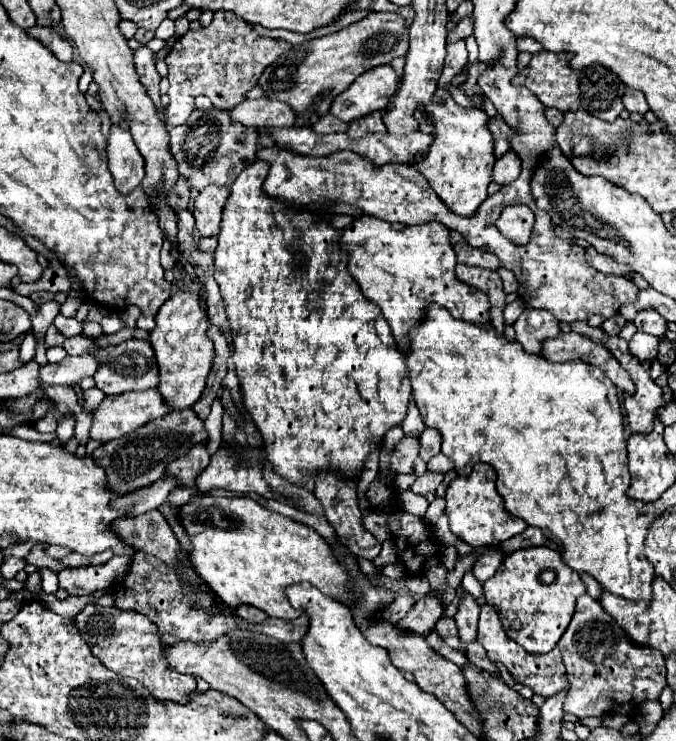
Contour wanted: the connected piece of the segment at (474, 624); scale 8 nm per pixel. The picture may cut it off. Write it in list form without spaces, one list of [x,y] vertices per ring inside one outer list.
[[[464,596],[464,600],[458,606],[458,612],[454,614],[458,636],[460,636],[460,640],[464,644],[476,640],[476,634],[478,634],[478,612],[480,612],[480,606],[474,602],[474,598],[472,596]]]

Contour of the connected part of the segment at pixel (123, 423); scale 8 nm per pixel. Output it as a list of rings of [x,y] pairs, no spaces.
[[[158,390],[126,392],[126,394],[118,394],[118,396],[106,396],[102,400],[102,404],[94,410],[94,422],[90,428],[90,438],[98,440],[98,442],[122,438],[124,434],[130,434],[132,430],[138,430],[140,426],[144,426],[156,418],[164,418],[170,412],[172,412],[172,408],[168,404],[164,404],[164,398],[162,398],[162,394],[158,394]]]

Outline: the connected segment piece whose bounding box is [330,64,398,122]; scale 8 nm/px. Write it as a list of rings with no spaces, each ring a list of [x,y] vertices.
[[[390,64],[376,66],[368,70],[368,74],[356,78],[356,82],[352,82],[352,86],[344,90],[336,102],[332,102],[330,112],[344,122],[352,122],[374,110],[384,110],[396,90],[398,74],[394,68]]]

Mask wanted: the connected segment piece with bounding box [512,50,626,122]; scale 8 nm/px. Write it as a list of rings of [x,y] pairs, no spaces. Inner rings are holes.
[[[542,50],[534,54],[530,64],[512,78],[512,84],[526,86],[544,106],[556,108],[560,112],[576,112],[582,108],[606,122],[612,122],[616,116],[620,116],[620,112],[624,110],[622,96],[626,90],[620,78],[616,78],[612,70],[600,66],[598,62],[594,62],[590,68],[584,68],[584,70],[572,70],[570,60],[572,56],[568,52],[554,54],[554,52]]]

